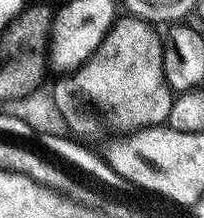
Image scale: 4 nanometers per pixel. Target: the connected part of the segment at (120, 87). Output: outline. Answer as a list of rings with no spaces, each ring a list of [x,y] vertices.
[[[118,17],[99,48],[69,74],[81,94],[85,92],[113,106],[107,110],[111,110],[111,120],[119,124],[119,128],[131,128],[134,132],[165,124],[175,99],[163,72],[163,42],[153,30],[156,29],[150,23],[139,18]]]

